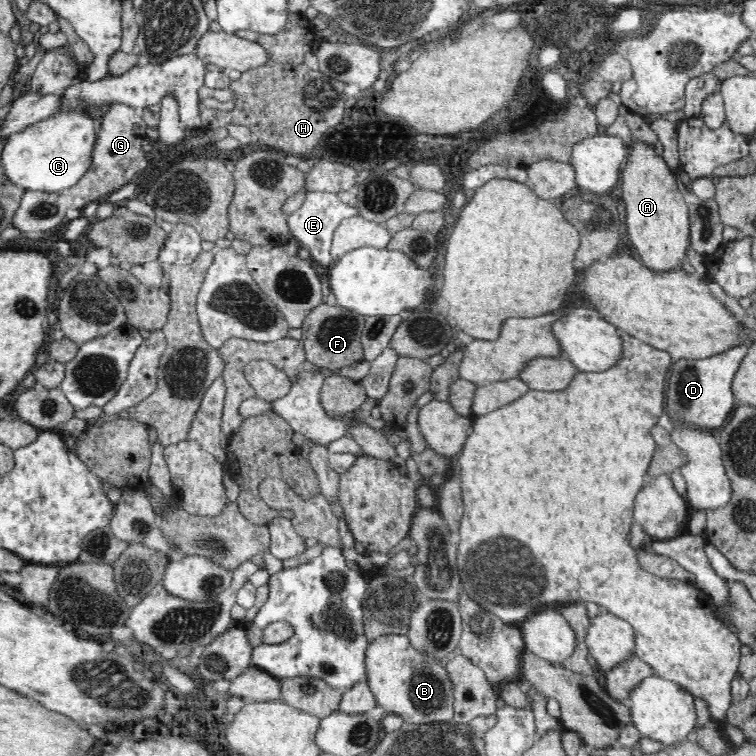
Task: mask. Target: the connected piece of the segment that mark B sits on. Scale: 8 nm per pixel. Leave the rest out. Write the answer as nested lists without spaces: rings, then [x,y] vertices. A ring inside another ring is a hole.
[[[406,635],[379,636],[367,643],[363,656],[367,685],[378,705],[388,713],[398,714],[405,722],[417,724],[453,722],[454,697],[444,666],[418,654]]]

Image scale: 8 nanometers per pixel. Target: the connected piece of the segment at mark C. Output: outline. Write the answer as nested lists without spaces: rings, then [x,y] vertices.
[[[58,110],[48,118],[39,119],[37,123],[12,133],[1,152],[6,177],[25,192],[34,190],[52,194],[71,188],[92,164],[98,126],[98,118],[88,112]]]

